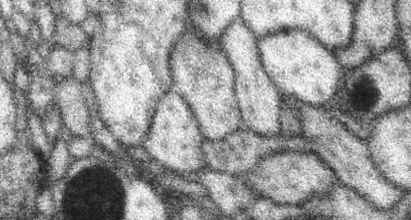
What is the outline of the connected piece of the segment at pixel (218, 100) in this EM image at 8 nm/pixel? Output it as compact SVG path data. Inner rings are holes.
M187 28L171 50L171 73L173 87L195 113L207 141L221 142L243 126L235 92L235 71L219 46L207 44L195 31Z

